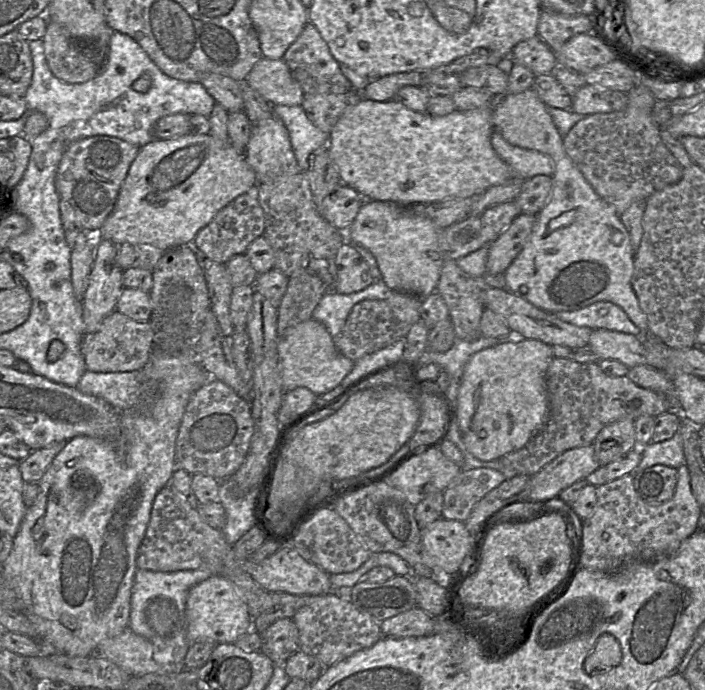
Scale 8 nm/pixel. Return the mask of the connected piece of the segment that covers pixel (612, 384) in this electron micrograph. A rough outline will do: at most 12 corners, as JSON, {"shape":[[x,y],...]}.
{"shape":[[554,357],[549,417],[500,460],[533,476],[608,424],[672,410],[598,363]]}

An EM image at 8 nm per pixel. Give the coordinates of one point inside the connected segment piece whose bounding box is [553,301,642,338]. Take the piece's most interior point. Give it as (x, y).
(601, 315)

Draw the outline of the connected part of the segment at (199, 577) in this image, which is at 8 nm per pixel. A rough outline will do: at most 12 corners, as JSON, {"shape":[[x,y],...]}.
{"shape":[[137,569],[129,628],[184,670],[190,589],[205,569]]}

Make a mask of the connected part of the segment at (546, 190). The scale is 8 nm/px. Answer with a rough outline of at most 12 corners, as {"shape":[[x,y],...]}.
{"shape":[[552,176],[526,179],[514,201],[536,215],[552,193]]}

